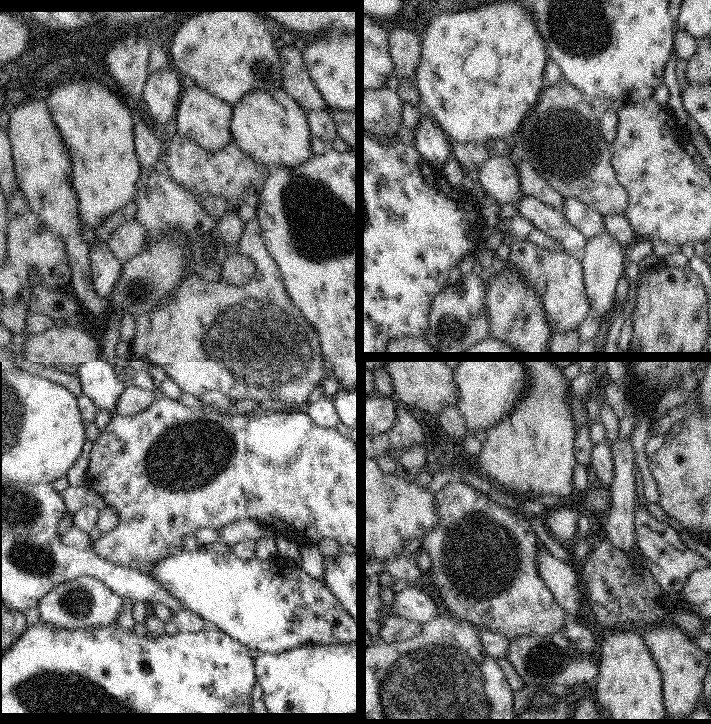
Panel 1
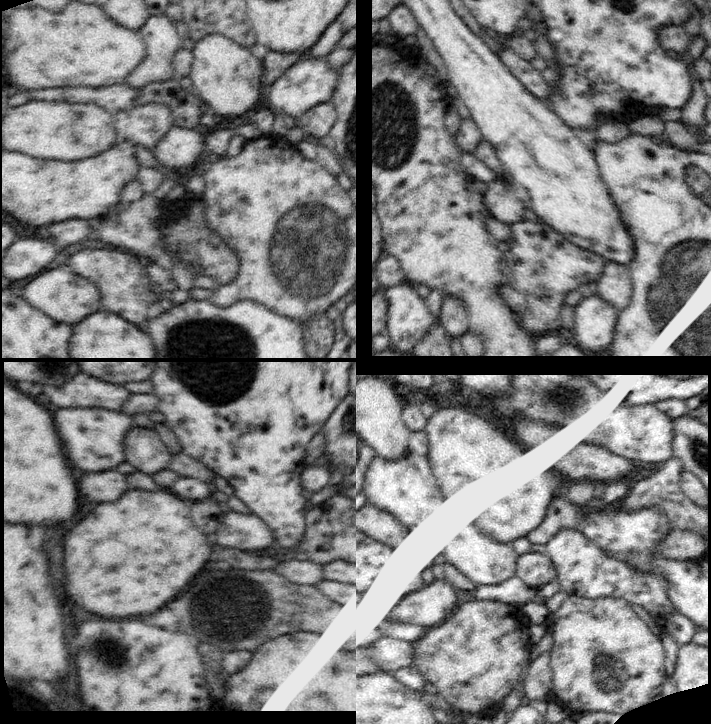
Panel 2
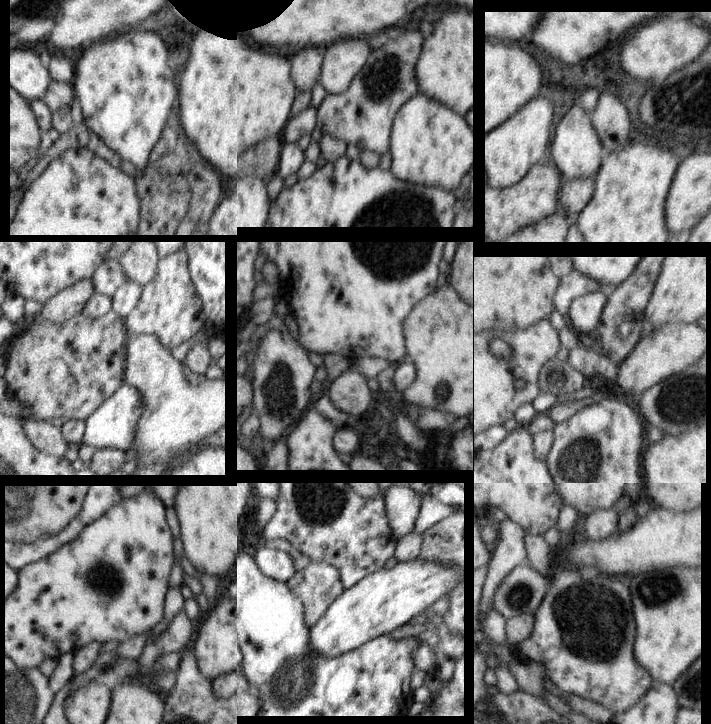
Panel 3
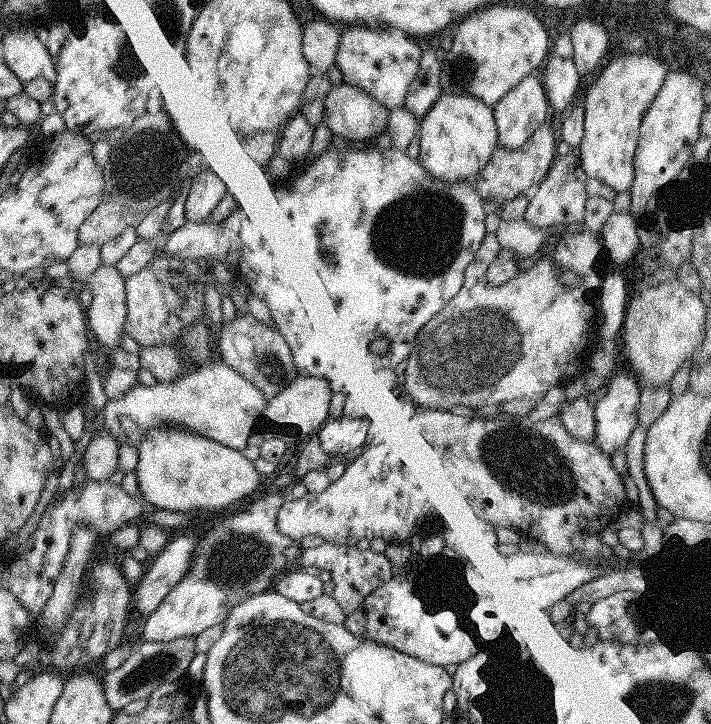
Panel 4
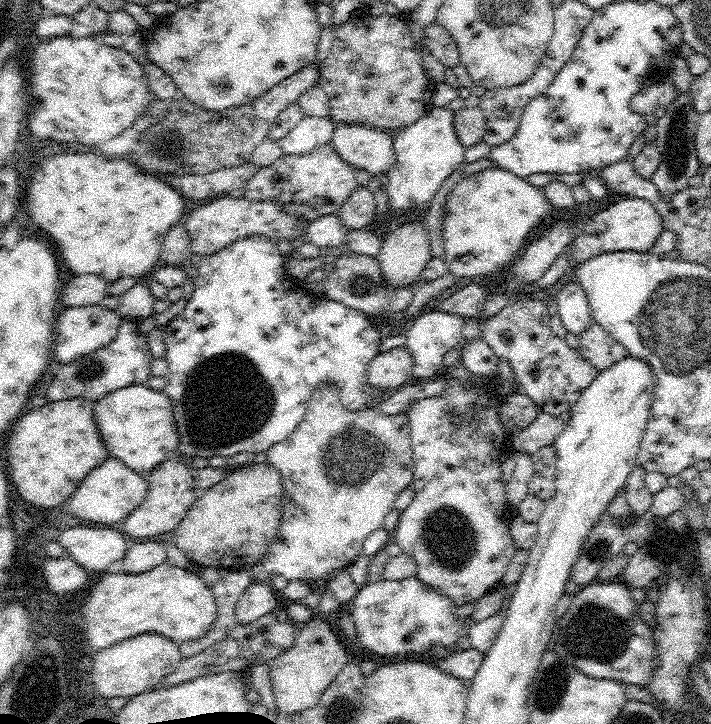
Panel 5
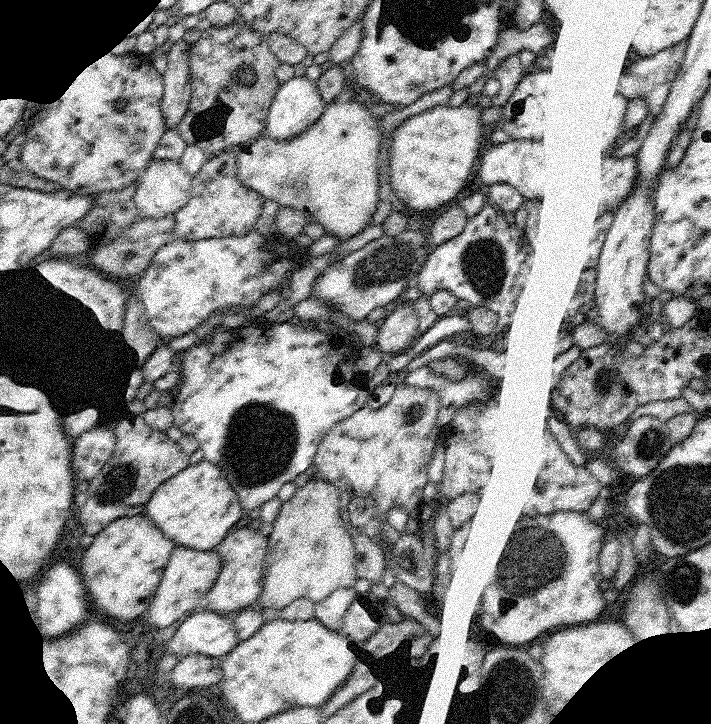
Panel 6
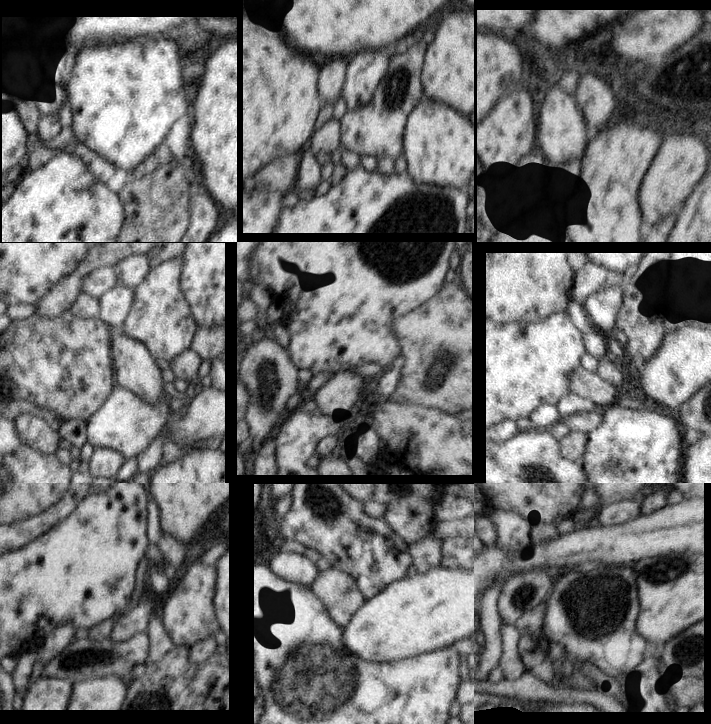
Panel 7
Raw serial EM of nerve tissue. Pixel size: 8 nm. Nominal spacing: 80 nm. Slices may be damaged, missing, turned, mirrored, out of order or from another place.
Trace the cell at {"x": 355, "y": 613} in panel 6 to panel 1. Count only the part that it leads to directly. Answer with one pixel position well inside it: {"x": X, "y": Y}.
{"x": 105, "y": 269}

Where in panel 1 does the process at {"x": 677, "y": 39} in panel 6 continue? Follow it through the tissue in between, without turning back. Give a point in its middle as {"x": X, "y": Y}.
{"x": 629, "y": 685}

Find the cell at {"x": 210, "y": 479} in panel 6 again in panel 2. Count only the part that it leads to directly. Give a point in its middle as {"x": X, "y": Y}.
{"x": 112, "y": 352}

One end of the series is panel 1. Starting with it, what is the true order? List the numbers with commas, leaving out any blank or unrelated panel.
1, 4, 2, 5, 7, 3, 6

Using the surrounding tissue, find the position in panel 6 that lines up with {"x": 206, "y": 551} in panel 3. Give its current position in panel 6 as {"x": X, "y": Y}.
{"x": 448, "y": 127}

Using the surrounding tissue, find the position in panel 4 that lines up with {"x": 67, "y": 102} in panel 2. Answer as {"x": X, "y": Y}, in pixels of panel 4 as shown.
{"x": 695, "y": 149}

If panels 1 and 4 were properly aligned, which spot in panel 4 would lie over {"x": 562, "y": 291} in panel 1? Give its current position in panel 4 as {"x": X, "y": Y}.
{"x": 146, "y": 309}

